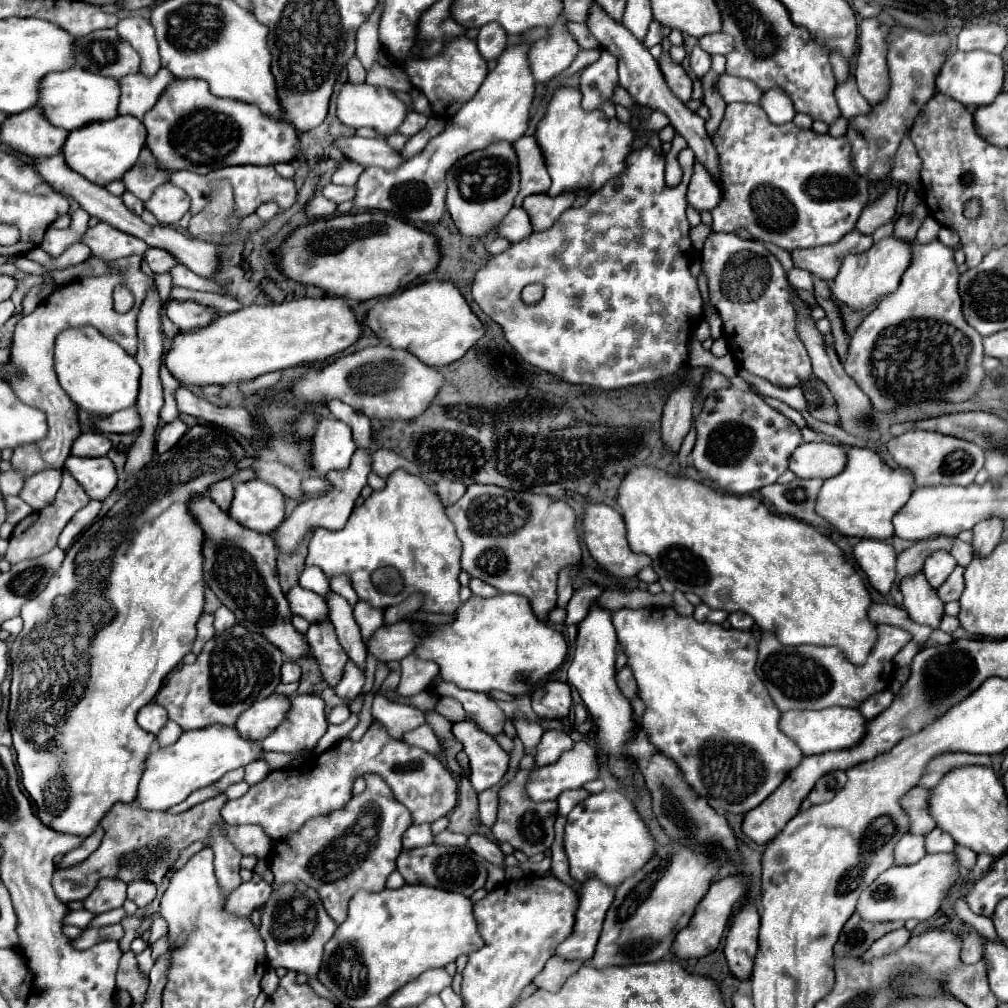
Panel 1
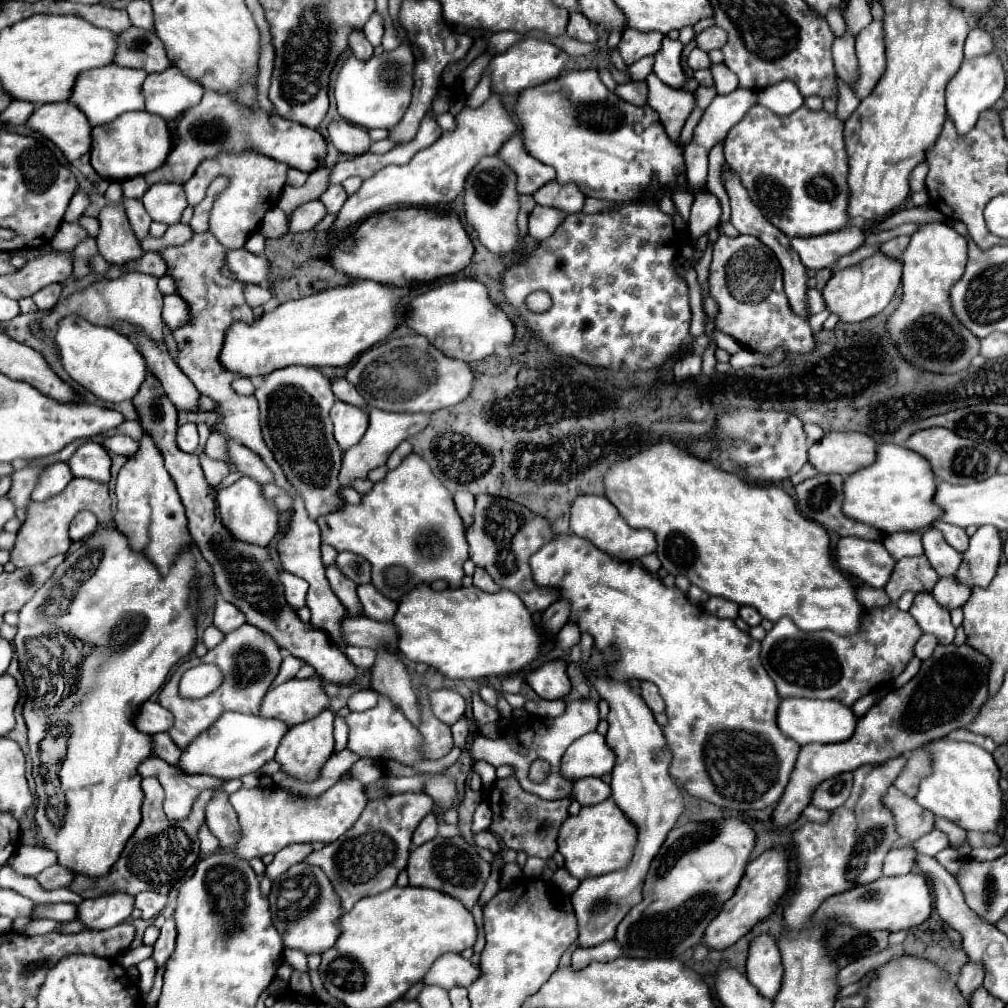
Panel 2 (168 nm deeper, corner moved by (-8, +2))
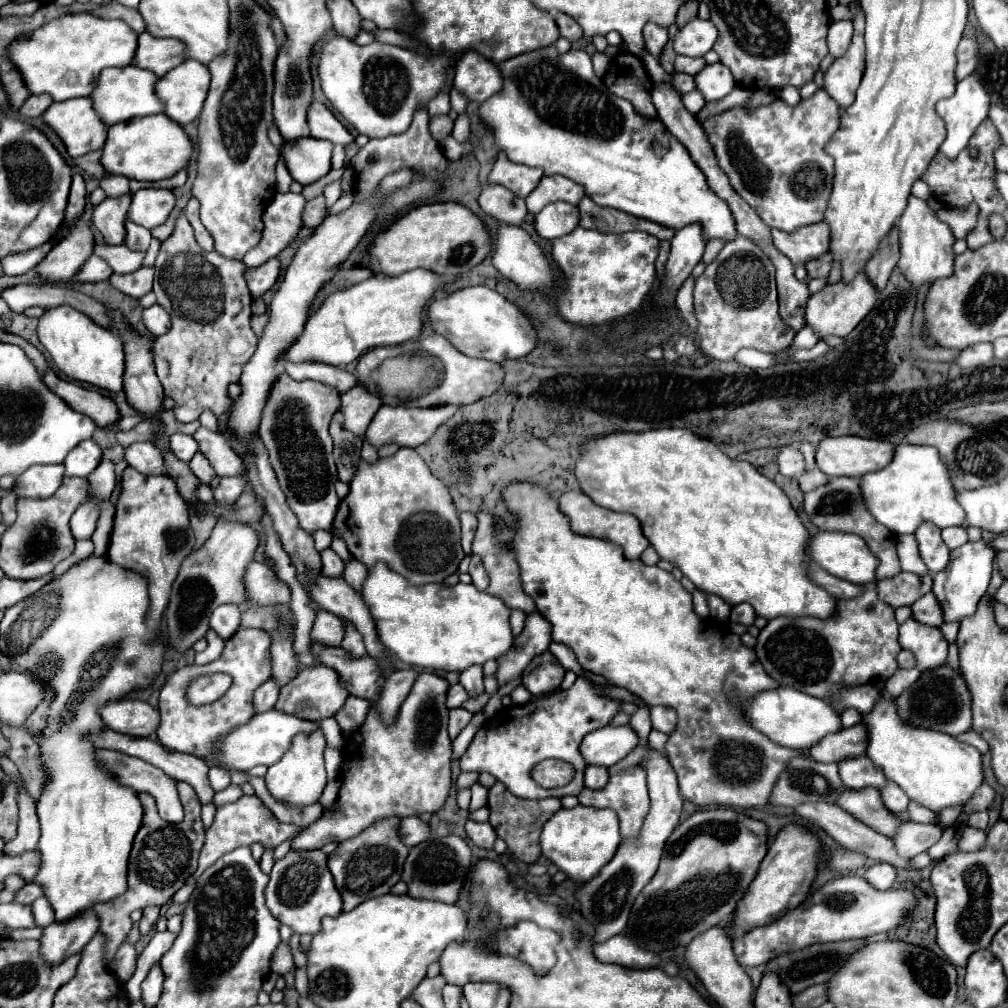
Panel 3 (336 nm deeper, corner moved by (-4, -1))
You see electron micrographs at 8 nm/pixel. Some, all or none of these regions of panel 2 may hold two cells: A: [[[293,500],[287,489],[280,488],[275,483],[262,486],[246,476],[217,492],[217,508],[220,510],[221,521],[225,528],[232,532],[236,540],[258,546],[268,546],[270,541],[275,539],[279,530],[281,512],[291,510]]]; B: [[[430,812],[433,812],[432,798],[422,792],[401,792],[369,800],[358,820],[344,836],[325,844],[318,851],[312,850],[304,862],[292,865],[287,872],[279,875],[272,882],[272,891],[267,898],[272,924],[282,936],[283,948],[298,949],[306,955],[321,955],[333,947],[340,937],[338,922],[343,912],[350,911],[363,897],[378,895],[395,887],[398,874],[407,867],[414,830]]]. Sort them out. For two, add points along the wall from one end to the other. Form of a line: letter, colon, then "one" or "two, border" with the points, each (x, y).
A: two, border (262, 486), (262, 493), (281, 511)
B: two, border (302, 862), (317, 866), (321, 870), (339, 896), (343, 911)

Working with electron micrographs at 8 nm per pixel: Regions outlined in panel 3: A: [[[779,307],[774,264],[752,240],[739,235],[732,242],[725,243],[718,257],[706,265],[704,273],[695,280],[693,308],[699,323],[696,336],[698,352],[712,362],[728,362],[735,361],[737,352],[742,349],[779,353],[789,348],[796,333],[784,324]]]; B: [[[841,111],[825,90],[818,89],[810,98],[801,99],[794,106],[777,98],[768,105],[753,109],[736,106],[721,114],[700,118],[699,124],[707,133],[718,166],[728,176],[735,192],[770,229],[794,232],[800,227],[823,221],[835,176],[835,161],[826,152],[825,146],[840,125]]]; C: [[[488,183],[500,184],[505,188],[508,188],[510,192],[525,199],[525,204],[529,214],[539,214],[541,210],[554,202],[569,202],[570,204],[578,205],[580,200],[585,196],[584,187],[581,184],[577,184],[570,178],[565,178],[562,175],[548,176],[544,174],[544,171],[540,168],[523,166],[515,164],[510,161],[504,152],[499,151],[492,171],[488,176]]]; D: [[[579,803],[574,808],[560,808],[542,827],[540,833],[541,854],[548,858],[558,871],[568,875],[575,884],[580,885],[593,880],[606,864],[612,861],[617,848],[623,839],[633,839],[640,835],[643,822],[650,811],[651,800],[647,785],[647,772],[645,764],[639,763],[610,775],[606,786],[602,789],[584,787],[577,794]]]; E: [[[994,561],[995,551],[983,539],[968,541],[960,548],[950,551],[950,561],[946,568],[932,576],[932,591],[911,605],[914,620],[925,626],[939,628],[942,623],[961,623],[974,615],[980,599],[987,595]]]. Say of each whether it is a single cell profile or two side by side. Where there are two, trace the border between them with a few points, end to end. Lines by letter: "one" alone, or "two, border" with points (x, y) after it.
A: one
B: one
C: two, border (545, 175), (535, 186), (525, 198)
D: two, border (579, 803), (594, 807), (610, 808), (617, 816), (619, 833), (623, 838)
E: two, border (932, 591), (941, 610), (943, 622)

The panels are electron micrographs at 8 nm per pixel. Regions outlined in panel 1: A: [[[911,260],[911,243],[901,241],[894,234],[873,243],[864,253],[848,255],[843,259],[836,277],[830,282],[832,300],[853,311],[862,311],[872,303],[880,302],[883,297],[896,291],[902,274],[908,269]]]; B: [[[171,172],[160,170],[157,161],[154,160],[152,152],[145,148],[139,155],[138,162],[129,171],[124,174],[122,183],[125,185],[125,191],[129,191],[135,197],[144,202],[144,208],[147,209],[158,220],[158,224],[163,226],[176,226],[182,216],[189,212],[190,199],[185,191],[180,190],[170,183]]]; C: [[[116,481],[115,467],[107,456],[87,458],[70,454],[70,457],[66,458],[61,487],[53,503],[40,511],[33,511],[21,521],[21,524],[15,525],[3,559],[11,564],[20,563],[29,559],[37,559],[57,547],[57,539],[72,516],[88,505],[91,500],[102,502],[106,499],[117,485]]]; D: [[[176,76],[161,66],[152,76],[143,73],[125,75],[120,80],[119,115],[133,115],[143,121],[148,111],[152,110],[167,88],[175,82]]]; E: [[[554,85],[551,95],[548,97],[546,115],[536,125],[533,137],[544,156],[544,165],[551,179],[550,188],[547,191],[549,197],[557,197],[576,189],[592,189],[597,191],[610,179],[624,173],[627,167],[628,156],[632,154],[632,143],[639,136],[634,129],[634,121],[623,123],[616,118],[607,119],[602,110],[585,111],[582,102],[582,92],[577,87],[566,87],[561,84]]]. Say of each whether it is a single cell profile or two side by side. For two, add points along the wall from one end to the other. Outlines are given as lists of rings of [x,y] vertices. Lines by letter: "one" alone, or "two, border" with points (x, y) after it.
A: one
B: two, border (168, 180), (162, 182), (145, 202)
C: two, border (64, 467), (82, 487), (90, 500)
D: one
E: one

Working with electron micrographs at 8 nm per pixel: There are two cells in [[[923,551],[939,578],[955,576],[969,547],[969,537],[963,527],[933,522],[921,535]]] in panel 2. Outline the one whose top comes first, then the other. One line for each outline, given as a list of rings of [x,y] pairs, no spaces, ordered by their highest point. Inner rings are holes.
[[[935,521],[933,522],[933,526],[943,533],[946,542],[948,542],[949,545],[952,545],[959,553],[964,554],[965,550],[968,549],[969,537],[966,535],[965,528],[943,523],[943,521]]]
[[[931,526],[921,535],[923,551],[939,578],[955,576],[962,562],[959,553],[946,542],[943,533]]]

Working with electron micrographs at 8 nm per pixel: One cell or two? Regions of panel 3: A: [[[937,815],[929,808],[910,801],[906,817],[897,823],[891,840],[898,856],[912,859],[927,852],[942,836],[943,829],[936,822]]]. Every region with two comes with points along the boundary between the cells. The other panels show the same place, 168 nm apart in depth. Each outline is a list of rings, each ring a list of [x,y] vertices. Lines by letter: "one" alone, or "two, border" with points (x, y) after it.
A: two, border (905, 817), (910, 817), (919, 822), (935, 822)

